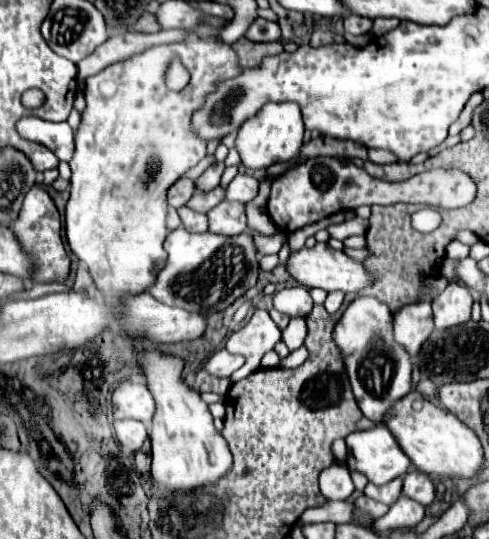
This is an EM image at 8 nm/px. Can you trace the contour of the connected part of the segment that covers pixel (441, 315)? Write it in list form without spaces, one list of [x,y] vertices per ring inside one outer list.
[[[460,282],[448,284],[446,290],[432,302],[434,326],[444,330],[450,326],[466,324],[470,320],[470,308],[472,308],[470,290]]]

